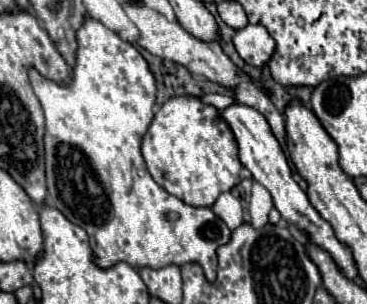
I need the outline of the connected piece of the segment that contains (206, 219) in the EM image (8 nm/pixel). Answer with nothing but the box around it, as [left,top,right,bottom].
[29,17,231,281]

